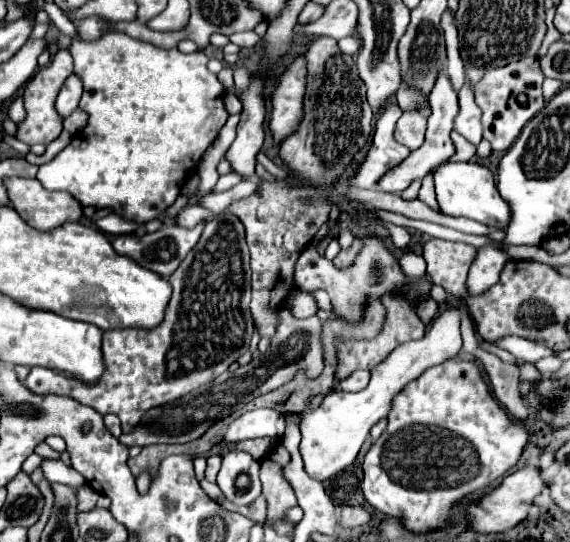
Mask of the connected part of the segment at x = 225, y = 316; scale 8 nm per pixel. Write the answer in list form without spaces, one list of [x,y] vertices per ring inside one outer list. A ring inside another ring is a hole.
[[[219,215],[209,221],[201,233],[197,247],[181,261],[181,265],[167,279],[173,287],[171,301],[165,309],[163,321],[153,329],[129,327],[129,329],[113,329],[103,333],[103,363],[105,371],[95,383],[83,383],[77,379],[65,379],[47,367],[31,367],[23,385],[37,395],[67,395],[83,405],[93,407],[101,415],[115,413],[121,419],[123,431],[131,431],[135,423],[139,423],[141,415],[151,407],[165,405],[175,401],[189,391],[215,381],[227,367],[237,361],[239,355],[249,351],[251,335],[253,335],[253,317],[249,311],[251,301],[251,269],[249,269],[249,249],[245,243],[245,231],[239,219],[233,215]]]

